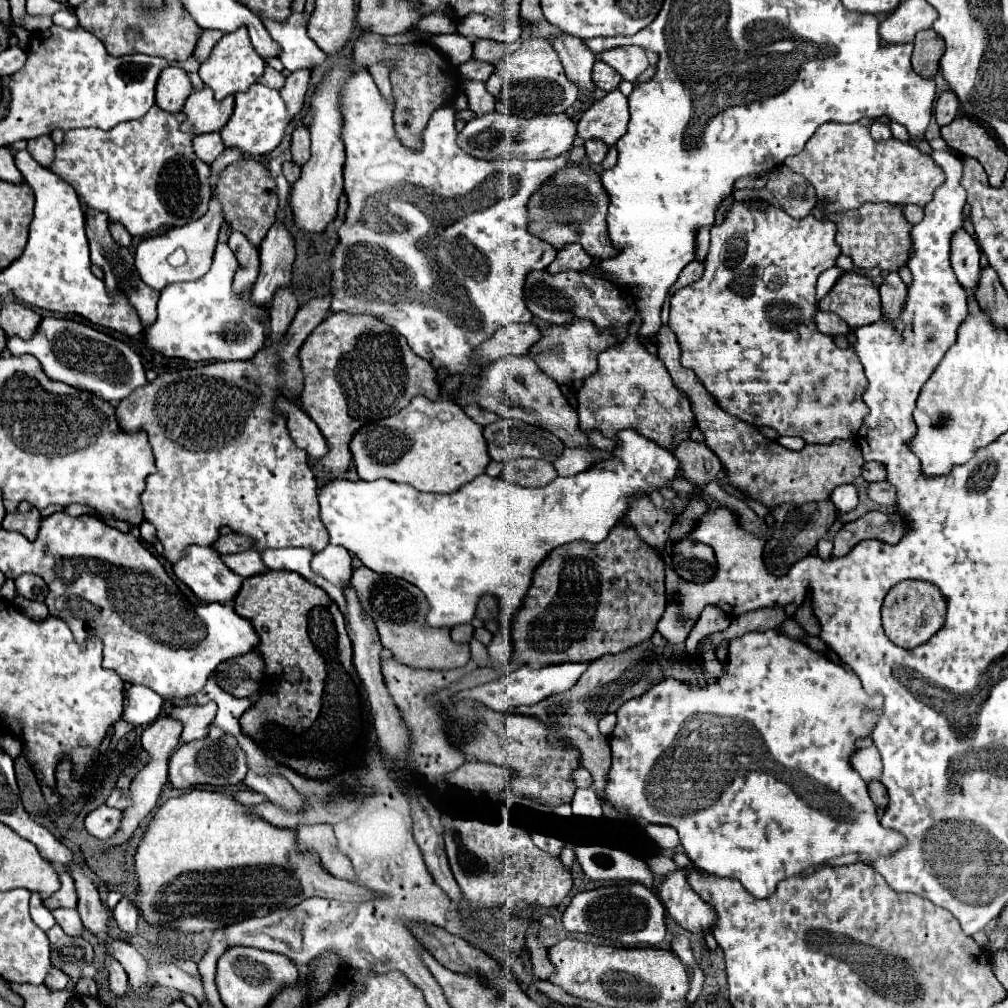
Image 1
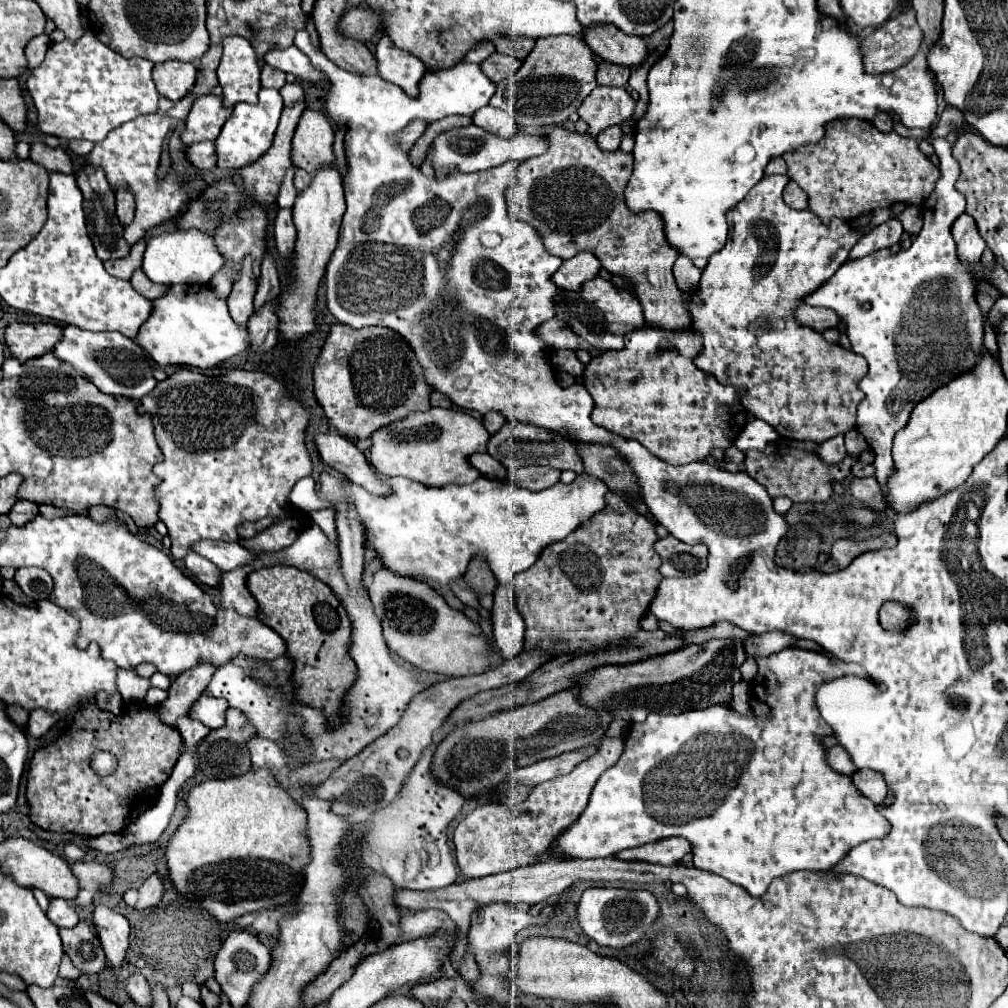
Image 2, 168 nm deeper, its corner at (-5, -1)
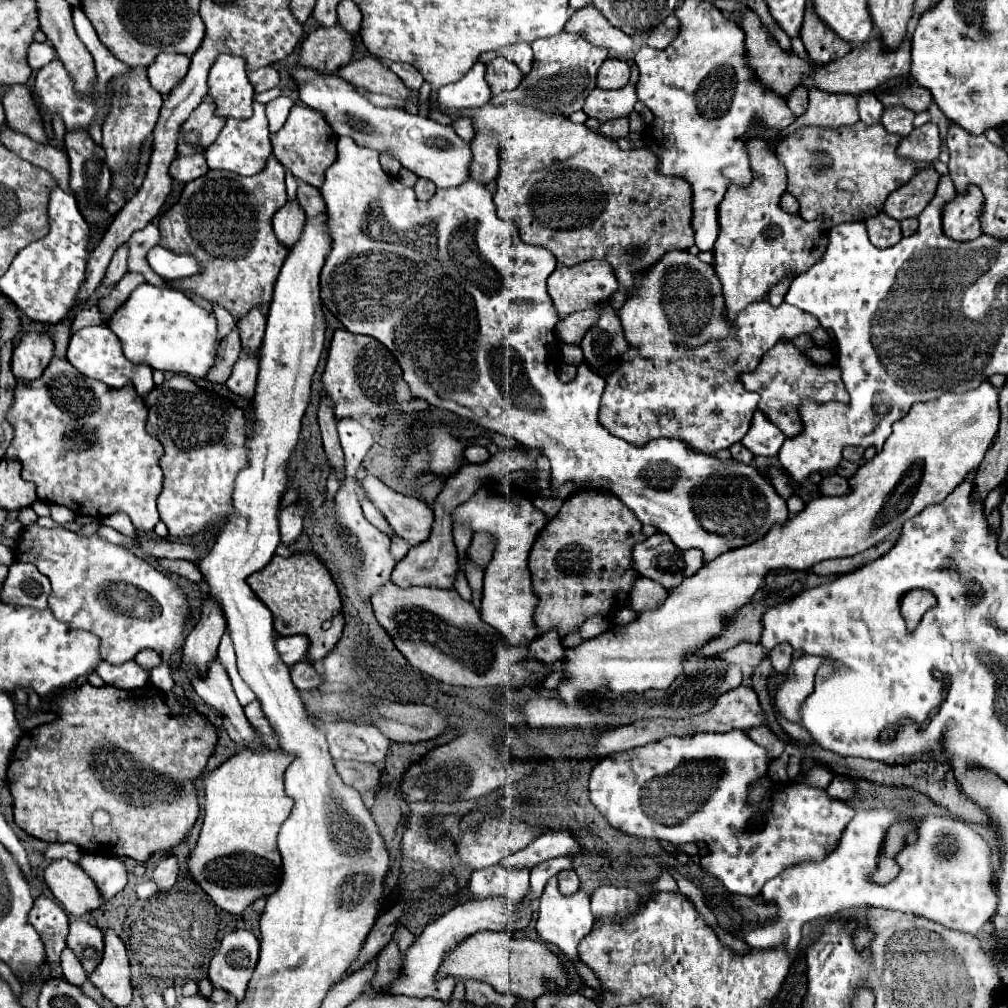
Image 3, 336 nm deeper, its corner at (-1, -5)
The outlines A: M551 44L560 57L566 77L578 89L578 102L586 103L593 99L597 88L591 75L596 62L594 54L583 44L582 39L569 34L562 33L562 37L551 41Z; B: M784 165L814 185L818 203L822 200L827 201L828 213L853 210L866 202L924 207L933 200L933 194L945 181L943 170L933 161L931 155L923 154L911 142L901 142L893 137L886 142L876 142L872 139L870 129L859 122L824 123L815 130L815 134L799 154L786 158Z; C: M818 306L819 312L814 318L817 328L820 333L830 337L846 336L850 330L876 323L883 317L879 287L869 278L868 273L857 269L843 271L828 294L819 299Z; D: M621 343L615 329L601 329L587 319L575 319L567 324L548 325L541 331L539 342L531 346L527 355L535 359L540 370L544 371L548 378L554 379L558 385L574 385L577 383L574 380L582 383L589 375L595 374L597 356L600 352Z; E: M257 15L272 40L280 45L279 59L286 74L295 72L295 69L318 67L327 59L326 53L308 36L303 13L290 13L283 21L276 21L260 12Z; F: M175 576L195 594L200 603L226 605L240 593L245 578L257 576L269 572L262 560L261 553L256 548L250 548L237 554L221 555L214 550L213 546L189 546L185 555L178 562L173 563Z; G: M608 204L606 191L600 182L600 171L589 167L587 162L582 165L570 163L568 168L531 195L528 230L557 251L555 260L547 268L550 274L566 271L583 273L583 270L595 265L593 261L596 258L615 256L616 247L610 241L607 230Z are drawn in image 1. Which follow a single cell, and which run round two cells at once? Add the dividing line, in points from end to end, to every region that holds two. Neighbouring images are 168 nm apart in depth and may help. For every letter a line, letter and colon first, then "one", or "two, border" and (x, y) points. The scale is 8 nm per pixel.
A: one
B: one
C: two, border (819, 311), (835, 313), (851, 329)
D: one
E: one
F: two, border (221, 555), (220, 557), (224, 564), (243, 579)
G: two, border (557, 251), (569, 241), (574, 241), (594, 259)

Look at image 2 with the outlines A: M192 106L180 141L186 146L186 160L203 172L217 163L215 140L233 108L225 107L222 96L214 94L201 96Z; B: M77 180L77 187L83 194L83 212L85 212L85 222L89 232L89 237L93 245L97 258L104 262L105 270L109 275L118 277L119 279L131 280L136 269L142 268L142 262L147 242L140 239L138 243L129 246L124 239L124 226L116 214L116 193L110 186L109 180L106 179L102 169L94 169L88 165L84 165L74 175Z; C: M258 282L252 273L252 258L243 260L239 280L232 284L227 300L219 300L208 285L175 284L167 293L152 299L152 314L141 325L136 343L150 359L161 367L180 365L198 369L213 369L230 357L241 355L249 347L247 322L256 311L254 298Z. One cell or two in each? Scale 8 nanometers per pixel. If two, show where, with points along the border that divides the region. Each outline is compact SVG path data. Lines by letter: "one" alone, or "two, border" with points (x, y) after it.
A: two, border (214, 142), (212, 140), (202, 140), (186, 146)
B: two, border (131, 246), (129, 253), (125, 257), (107, 259), (104, 262)
C: two, border (226, 300), (227, 310), (232, 320), (237, 325), (245, 328)

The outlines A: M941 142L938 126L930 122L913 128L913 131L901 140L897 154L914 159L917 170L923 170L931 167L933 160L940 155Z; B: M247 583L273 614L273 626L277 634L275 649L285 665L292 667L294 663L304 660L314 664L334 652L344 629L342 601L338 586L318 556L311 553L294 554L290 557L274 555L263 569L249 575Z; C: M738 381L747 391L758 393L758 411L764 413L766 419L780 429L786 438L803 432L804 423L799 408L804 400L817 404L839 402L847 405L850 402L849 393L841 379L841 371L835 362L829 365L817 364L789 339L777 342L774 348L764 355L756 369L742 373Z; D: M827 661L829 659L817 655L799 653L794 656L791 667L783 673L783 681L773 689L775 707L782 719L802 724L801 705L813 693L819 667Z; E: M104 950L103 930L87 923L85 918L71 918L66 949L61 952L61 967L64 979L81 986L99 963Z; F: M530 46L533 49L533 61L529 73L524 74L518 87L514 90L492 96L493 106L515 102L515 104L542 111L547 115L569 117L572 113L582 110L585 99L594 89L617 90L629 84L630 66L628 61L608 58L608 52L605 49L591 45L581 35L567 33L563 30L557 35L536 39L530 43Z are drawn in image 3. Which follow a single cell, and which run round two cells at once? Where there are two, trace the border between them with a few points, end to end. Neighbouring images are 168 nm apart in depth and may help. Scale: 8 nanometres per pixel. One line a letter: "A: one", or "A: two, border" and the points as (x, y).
A: one
B: two, border (277, 635), (301, 634), (308, 641), (305, 651), (306, 659)
C: one
D: one
E: two, border (66, 948), (76, 956), (80, 965), (88, 973)
F: two, border (607, 57), (600, 64), (596, 72), (595, 84), (597, 87)

